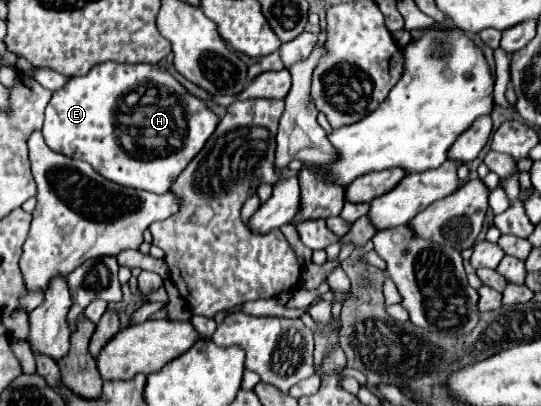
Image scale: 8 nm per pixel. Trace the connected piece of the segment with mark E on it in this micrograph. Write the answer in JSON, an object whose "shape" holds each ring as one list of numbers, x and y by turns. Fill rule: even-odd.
{"shape":[[102,62,102,64,96,64,86,76,70,78,60,90,56,90,52,94,52,100,46,106,46,118,44,118,42,134,44,134,46,144,52,150,56,150,56,152,60,152,68,158,78,158,78,160,92,164,92,168,96,168,96,172,100,172,104,178,108,178,116,184,128,186,128,188,138,188,138,190,148,190,148,192,154,192,154,194,164,194,164,192,168,192,172,182,180,176,180,172,190,164,190,160,204,148,206,140,216,130,216,124,218,124,218,116,206,106,206,102,192,96,182,84,178,84,178,80,172,78,172,74,166,68,160,68,158,64],[160,86,168,88,168,92,176,94,176,96,168,96,168,92,160,92],[134,90,140,92,140,96,156,96,156,100,172,100,172,104,176,104,176,108,184,108,184,112,180,112,180,120,186,118,186,122,188,122,188,124,184,124,184,128,188,128,186,136,184,136,184,132,180,132,180,144,184,144,184,148,180,148,180,150,176,150,168,156,156,156,156,160,136,160,136,156,130,156,124,150,124,144,120,144,120,120,124,120,124,112,120,112,120,108,124,108,122,104,126,100,126,94,130,94]]}

